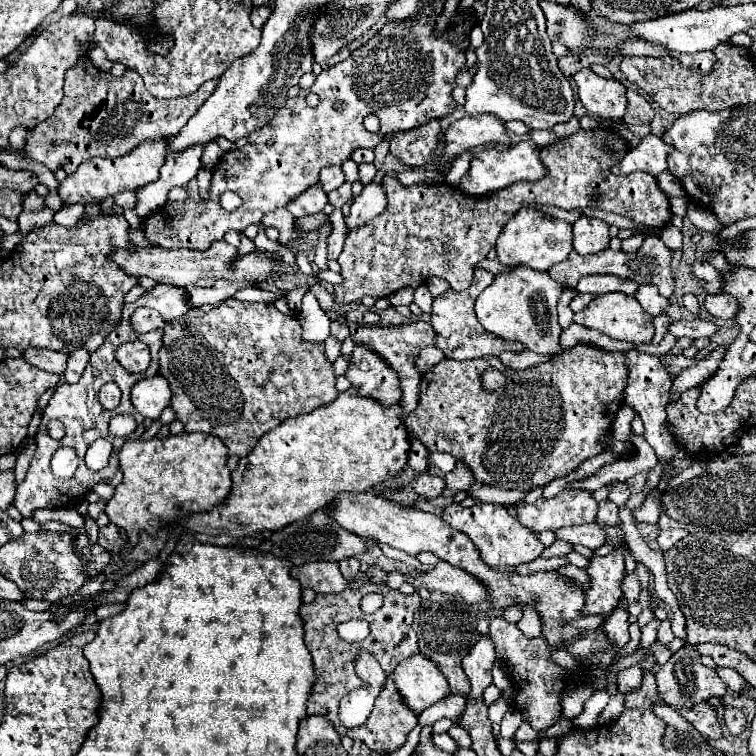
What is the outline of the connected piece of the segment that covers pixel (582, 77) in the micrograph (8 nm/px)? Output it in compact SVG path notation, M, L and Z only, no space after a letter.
M584 68L574 74L578 86L578 96L584 108L604 120L622 120L626 110L626 88L620 80L602 78L590 68Z

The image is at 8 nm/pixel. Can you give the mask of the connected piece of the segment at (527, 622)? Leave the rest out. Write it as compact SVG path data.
M528 604L528 608L524 608L524 614L518 622L518 628L524 632L526 638L536 638L540 634L540 616L534 610L534 604Z

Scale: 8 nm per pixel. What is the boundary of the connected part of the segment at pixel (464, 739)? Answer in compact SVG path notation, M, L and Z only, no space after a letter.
M452 724L450 726L450 730L448 730L448 736L458 744L458 746L462 746L462 748L470 748L472 746L472 740L470 740L470 734L464 730L464 728L460 728L458 724Z

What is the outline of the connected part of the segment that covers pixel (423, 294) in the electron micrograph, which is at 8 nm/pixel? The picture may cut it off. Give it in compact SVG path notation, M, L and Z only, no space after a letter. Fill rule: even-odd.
M426 284L418 287L418 306L424 313L431 314L433 297L430 294Z

